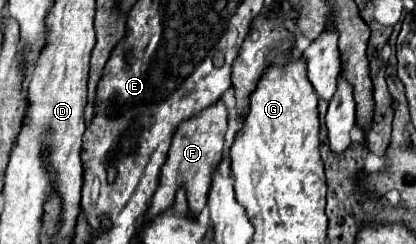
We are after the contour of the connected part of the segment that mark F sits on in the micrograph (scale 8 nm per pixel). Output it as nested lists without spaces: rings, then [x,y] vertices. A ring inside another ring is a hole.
[[[223,101],[207,107],[199,115],[191,117],[187,123],[179,125],[179,129],[173,135],[173,143],[171,143],[171,149],[167,153],[167,161],[161,169],[161,183],[159,183],[159,187],[151,199],[151,205],[143,217],[145,223],[159,217],[161,213],[165,213],[173,205],[179,189],[185,189],[189,217],[195,219],[201,213],[201,209],[207,205],[207,195],[209,195],[209,187],[213,181],[213,171],[223,157],[225,131],[227,131],[227,109],[225,109]]]

